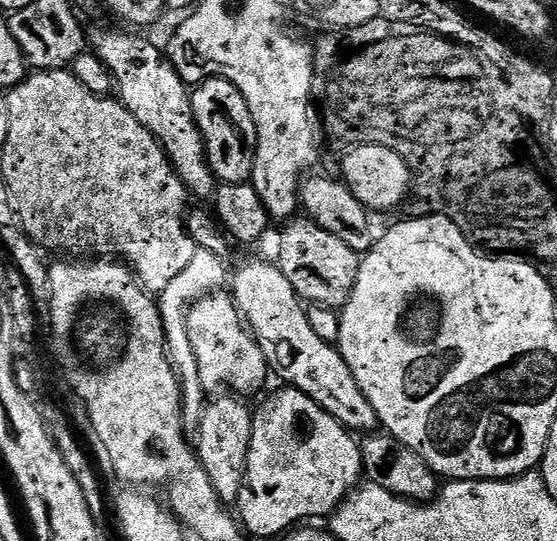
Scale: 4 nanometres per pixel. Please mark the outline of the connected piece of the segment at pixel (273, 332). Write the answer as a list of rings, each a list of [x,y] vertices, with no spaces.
[[[249,260],[246,264],[238,266],[234,276],[232,273],[231,284],[232,280],[233,301],[237,303],[237,308],[241,311],[249,331],[252,332],[253,339],[263,350],[265,361],[269,363],[272,375],[278,376],[282,380],[280,382],[282,385],[297,388],[303,394],[307,394],[307,398],[311,398],[320,408],[327,410],[327,414],[331,414],[331,418],[335,418],[342,426],[349,429],[350,433],[376,433],[379,421],[371,402],[367,402],[363,390],[359,390],[359,382],[355,382],[355,378],[340,351],[334,345],[323,342],[323,338],[319,338],[319,334],[315,334],[315,329],[311,327],[309,321],[306,305],[291,286],[291,282],[287,282],[287,278],[283,278],[281,269],[277,267],[276,263],[269,261],[268,264],[265,260]]]

